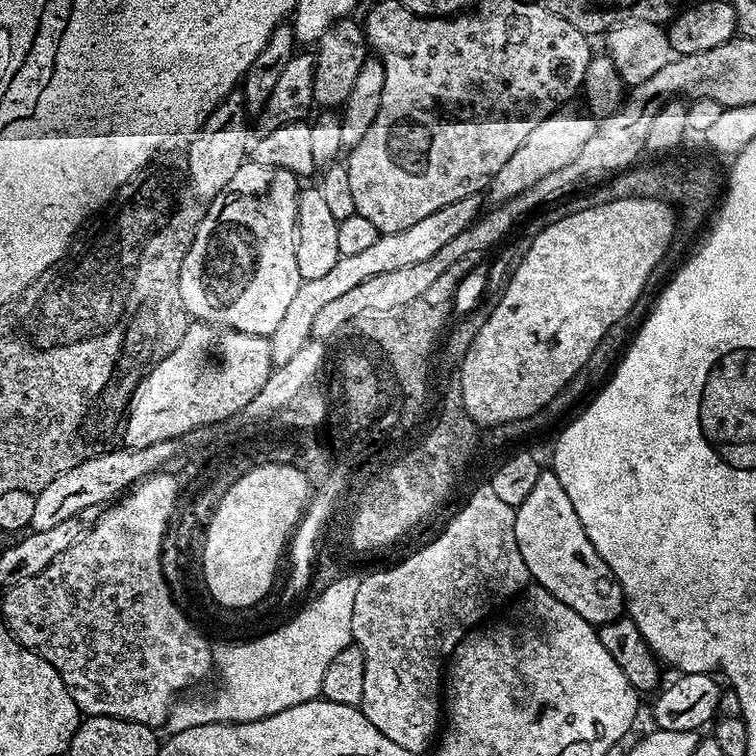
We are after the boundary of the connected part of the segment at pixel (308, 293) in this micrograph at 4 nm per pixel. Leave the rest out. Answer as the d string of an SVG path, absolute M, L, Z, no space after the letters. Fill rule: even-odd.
M479 195L458 198L458 202L434 210L434 214L422 218L422 222L414 222L414 226L406 226L406 230L383 233L359 254L340 255L338 262L334 262L334 266L326 270L326 274L303 281L298 286L294 299L290 301L282 322L278 322L278 330L271 334L273 365L279 366L288 362L298 350L308 344L312 339L315 315L332 299L339 298L353 286L366 282L366 278L374 278L374 274L386 274L386 270L398 270L401 266L414 266L414 262L422 262L425 258L438 254L438 250L442 250L442 246L446 246L450 238L462 234L462 230L466 230L478 219L482 212L480 199Z

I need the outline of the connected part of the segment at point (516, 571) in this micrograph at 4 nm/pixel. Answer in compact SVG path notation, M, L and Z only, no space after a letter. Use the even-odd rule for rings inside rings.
M484 486L484 488L478 489L476 493L473 491L459 505L458 511L446 524L448 525L425 548L418 549L413 556L406 557L401 564L396 564L393 568L384 568L381 572L372 572L368 577L365 575L358 586L358 594L354 597L352 639L362 650L362 658L364 659L362 702L358 707L366 718L370 718L370 722L374 722L374 726L378 726L378 730L382 730L382 734L386 734L386 738L390 738L390 742L398 742L398 746L402 746L402 750L410 750L413 754L420 754L420 752L426 751L428 747L429 751L433 747L434 737L441 727L442 677L445 675L446 665L449 663L452 651L460 645L460 641L469 632L481 623L480 616L486 615L491 608L498 607L503 600L510 599L509 601L511 601L517 594L523 593L530 584L528 567L522 558L522 550L518 550L518 542L516 541L516 509L510 507L506 502L502 502L502 498L498 498L498 494L494 494L491 486Z

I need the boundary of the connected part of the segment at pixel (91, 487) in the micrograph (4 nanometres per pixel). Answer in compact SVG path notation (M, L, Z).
M154 442L154 446L142 448L121 446L110 452L98 454L94 458L66 470L66 474L58 474L58 478L54 478L54 482L50 482L35 493L37 501L31 531L48 530L52 526L61 525L66 519L72 518L76 514L81 514L82 510L99 509L101 506L115 501L121 494L127 493L137 482L163 469L167 465L164 464L167 460L170 460L169 442Z

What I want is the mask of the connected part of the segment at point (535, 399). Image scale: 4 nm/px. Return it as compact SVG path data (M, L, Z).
M622 198L614 202L606 202L598 206L589 206L586 210L578 210L578 214L570 214L566 218L558 218L550 226L542 230L542 234L532 237L532 244L526 250L526 254L521 258L518 270L514 270L514 278L504 288L504 292L498 296L495 304L492 305L492 313L480 321L480 329L472 342L470 348L461 359L458 367L460 374L460 384L458 391L462 394L464 412L470 414L472 420L480 422L492 422L500 424L504 422L514 422L515 419L526 418L547 406L552 398L563 387L570 382L579 371L587 366L590 354L594 353L595 347L602 342L602 338L615 326L616 323L625 319L627 312L640 300L640 295L644 292L644 287L648 284L648 279L652 276L652 271L660 264L660 259L668 252L668 247L672 244L672 235L676 232L676 220L678 224L678 212L669 201L655 200L654 198Z

